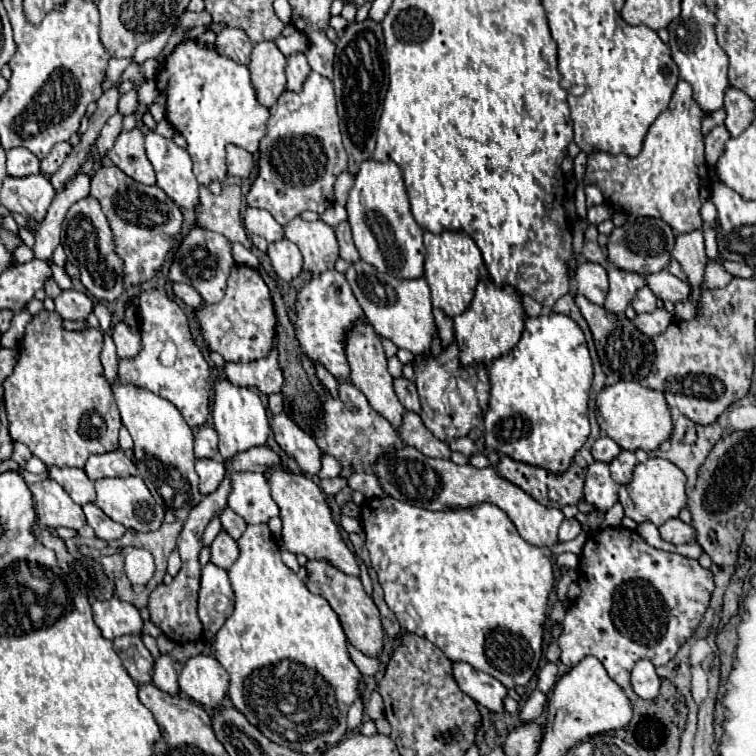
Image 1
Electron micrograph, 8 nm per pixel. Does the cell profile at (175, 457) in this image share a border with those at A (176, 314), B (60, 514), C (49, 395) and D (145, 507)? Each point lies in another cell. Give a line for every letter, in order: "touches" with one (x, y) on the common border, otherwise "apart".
A: touches (160, 397)
B: apart
C: touches (116, 405)
D: touches (151, 493)

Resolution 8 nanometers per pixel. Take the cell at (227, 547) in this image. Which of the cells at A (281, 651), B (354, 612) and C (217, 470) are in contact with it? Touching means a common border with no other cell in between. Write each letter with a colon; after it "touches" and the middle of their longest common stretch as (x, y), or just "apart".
A: touches (237, 557)
B: apart
C: apart

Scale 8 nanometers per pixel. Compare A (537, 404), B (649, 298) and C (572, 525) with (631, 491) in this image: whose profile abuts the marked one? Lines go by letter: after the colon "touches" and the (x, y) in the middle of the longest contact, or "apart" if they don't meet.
A: apart
B: apart
C: apart

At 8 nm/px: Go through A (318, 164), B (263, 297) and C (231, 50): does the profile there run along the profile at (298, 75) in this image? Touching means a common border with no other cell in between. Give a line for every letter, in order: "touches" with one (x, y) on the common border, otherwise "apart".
A: touches (301, 85)
B: apart
C: apart

